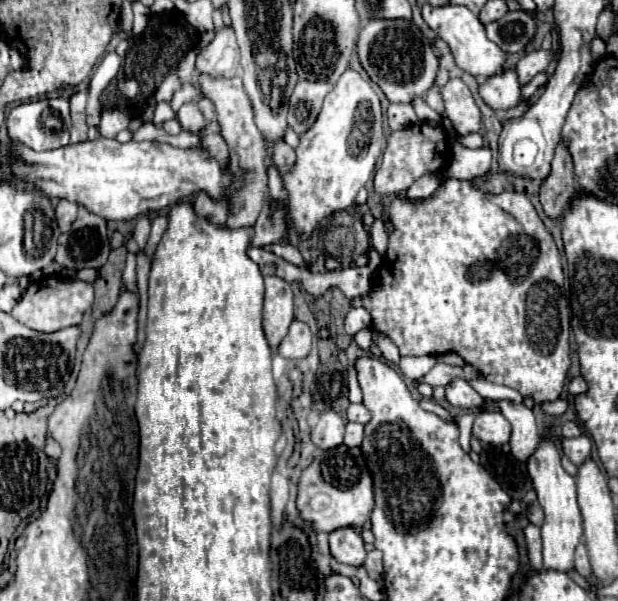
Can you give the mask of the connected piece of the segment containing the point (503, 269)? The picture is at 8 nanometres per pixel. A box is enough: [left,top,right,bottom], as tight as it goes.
[350,179,570,403]

